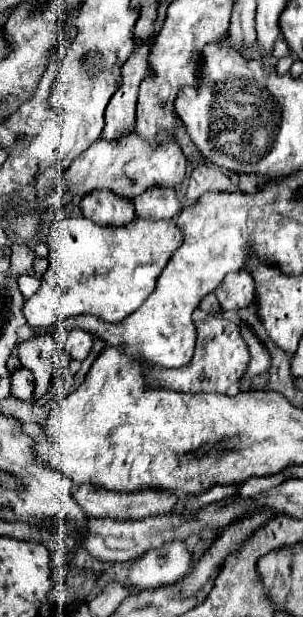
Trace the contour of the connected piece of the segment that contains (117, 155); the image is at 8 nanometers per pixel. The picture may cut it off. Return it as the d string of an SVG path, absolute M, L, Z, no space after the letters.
M137 130L125 134L121 140L95 140L81 156L77 156L71 168L65 172L63 186L73 190L73 202L83 198L95 188L109 188L119 196L135 198L149 186L179 188L185 178L185 154L173 134L157 134L157 142L149 144L137 134Z

